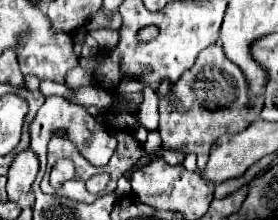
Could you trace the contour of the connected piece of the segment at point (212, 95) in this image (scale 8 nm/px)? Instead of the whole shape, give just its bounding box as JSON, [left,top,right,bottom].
[160,43,262,169]

